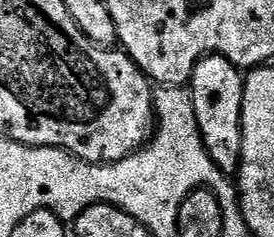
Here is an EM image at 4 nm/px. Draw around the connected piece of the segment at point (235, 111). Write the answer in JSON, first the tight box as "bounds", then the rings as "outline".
{"bounds":[190,56,245,174],"outline":[[[204,56],[194,66],[190,91],[194,102],[194,118],[198,118],[198,130],[210,158],[225,174],[240,171],[242,154],[242,98],[245,73],[225,56]]]}

